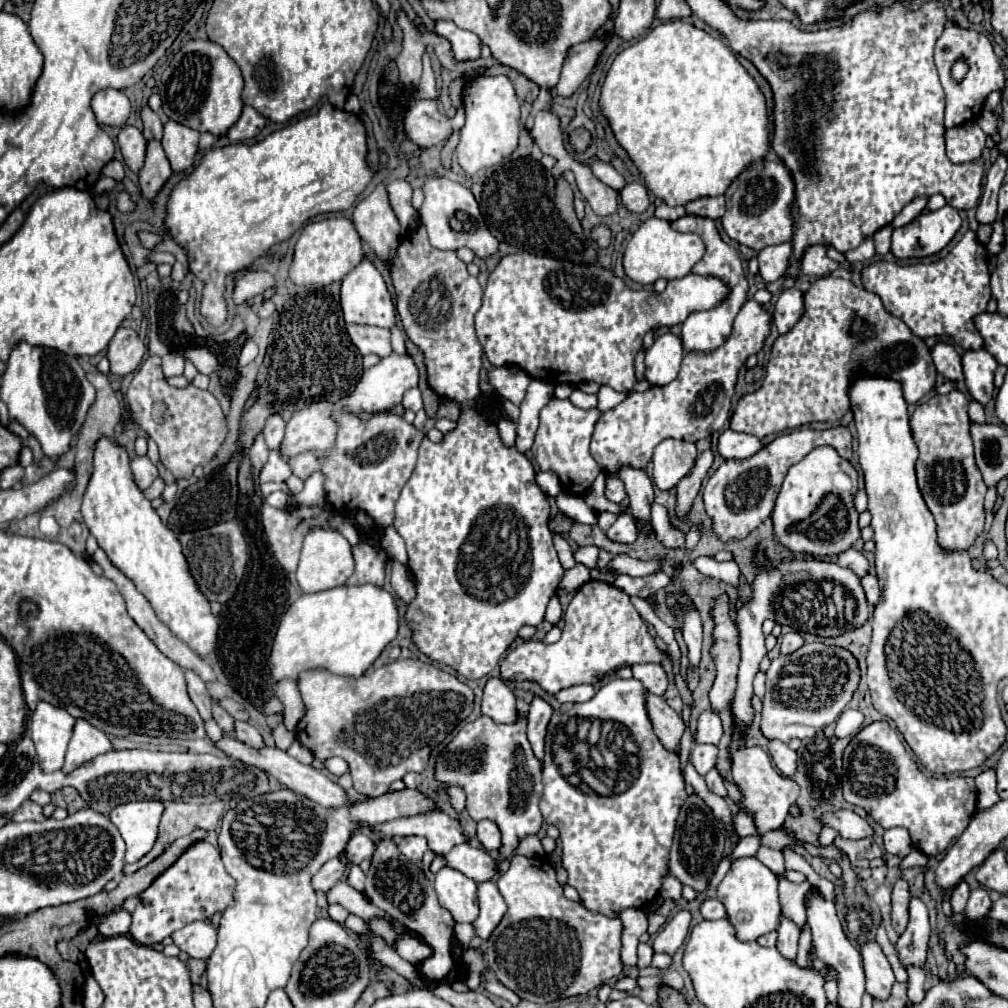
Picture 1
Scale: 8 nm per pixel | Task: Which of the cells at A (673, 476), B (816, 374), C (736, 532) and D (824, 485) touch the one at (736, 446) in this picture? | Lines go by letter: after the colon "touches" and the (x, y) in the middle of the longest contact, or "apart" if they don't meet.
A: apart
B: touches (744, 432)
C: touches (744, 458)
D: apart

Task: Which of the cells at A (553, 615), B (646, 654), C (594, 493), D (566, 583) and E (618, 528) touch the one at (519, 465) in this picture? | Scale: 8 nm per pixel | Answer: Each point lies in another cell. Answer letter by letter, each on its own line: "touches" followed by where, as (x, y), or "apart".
A: touches (547, 606)
B: touches (503, 656)
C: apart
D: touches (559, 582)
E: apart

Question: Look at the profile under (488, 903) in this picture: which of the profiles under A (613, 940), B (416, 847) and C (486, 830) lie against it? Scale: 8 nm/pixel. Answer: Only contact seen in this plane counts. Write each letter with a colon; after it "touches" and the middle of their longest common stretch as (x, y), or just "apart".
A: touches (504, 913)
B: apart
C: apart

